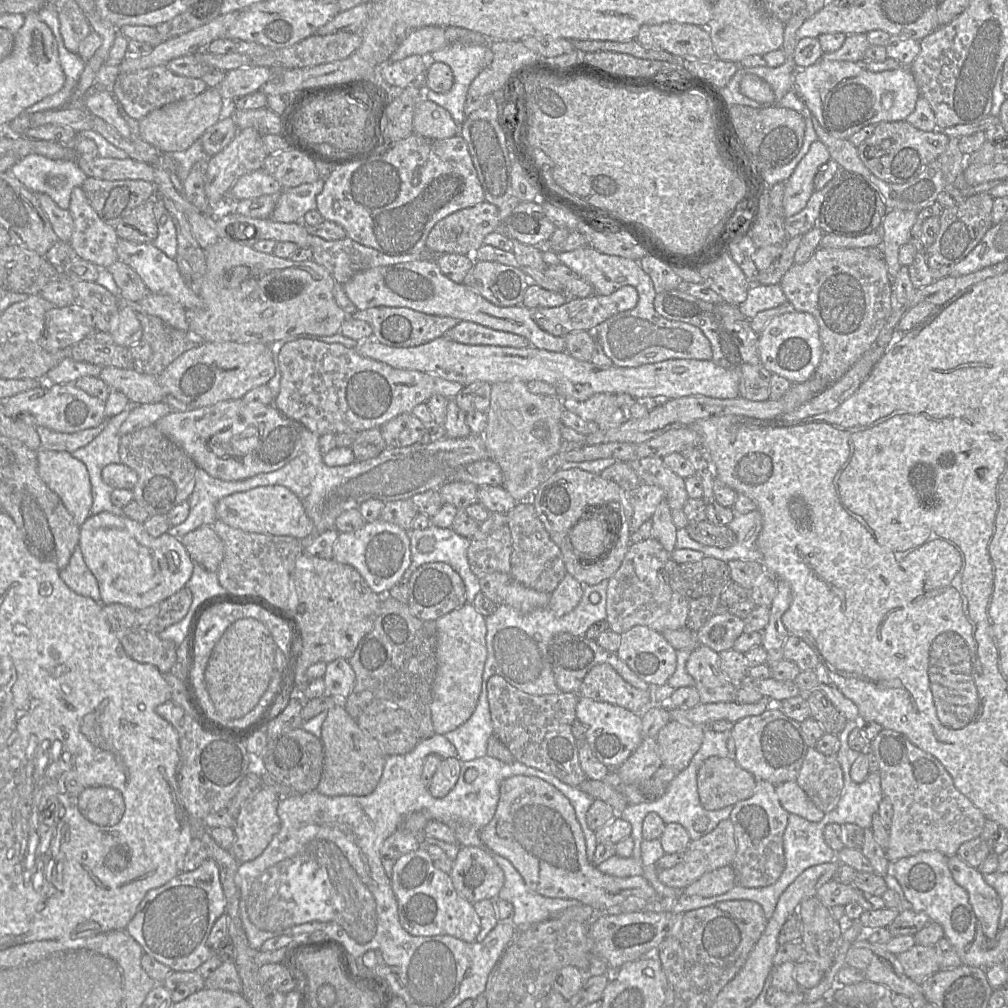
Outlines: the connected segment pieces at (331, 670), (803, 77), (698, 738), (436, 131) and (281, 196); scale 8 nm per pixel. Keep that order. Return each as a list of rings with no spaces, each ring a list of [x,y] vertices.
[[[338,658],[326,665],[325,694],[333,698],[347,698],[355,684],[355,673],[348,660]]]
[[[824,59],[806,68],[797,68],[793,90],[803,100],[812,118],[815,118],[831,137],[848,140],[867,125],[905,120],[914,111],[916,101],[920,97],[914,76],[907,66],[895,70],[872,72],[865,67],[865,62]]]
[[[669,721],[656,737],[662,765],[677,773],[686,769],[701,747],[705,729],[704,726]]]
[[[420,99],[415,106],[413,132],[432,139],[445,139],[456,136],[458,125],[450,113],[438,104]]]
[[[325,179],[283,189],[278,194],[270,220],[283,223],[301,222],[304,215],[317,209],[316,197],[322,192]]]

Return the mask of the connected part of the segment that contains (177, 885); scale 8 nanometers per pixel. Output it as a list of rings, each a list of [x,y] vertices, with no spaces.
[[[208,858],[197,869],[181,872],[163,886],[148,891],[125,930],[142,947],[144,953],[172,971],[195,971],[212,955],[207,939],[215,921],[224,913],[226,897],[220,881],[219,867],[212,858]]]

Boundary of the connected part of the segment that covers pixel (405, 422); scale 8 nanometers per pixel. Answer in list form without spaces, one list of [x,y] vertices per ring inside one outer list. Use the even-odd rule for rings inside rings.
[[[404,413],[382,425],[380,431],[386,447],[401,448],[421,442],[427,429],[412,413]]]

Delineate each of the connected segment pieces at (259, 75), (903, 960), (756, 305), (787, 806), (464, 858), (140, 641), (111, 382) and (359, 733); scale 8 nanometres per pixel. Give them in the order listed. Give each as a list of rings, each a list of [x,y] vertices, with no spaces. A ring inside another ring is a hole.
[[[268,67],[238,68],[226,72],[224,80],[216,88],[210,89],[217,89],[223,100],[237,100],[260,91],[269,79],[271,79],[271,69]]]
[[[915,944],[896,957],[903,972],[917,984],[921,984],[925,979],[940,970],[938,954],[934,946]]]
[[[752,284],[747,298],[738,305],[738,308],[748,320],[751,320],[758,312],[775,308],[786,301],[788,301],[787,297],[780,284]]]
[[[788,781],[775,786],[775,792],[781,806],[789,814],[794,813],[810,822],[823,819],[825,813],[813,804],[796,781]]]
[[[461,846],[450,872],[456,891],[470,903],[495,900],[503,887],[504,873],[484,850]]]
[[[138,627],[114,630],[114,632],[130,658],[140,663],[152,664],[162,674],[169,673],[171,667],[177,660],[178,645],[173,641],[161,639],[158,634]]]
[[[103,367],[99,377],[110,390],[123,393],[133,404],[164,401],[168,395],[160,385],[158,376],[143,373],[140,369]]]
[[[336,705],[327,712],[322,725],[321,742],[324,765],[317,791],[326,796],[366,796],[377,787],[382,776],[386,754],[379,742],[361,730],[344,707]]]

